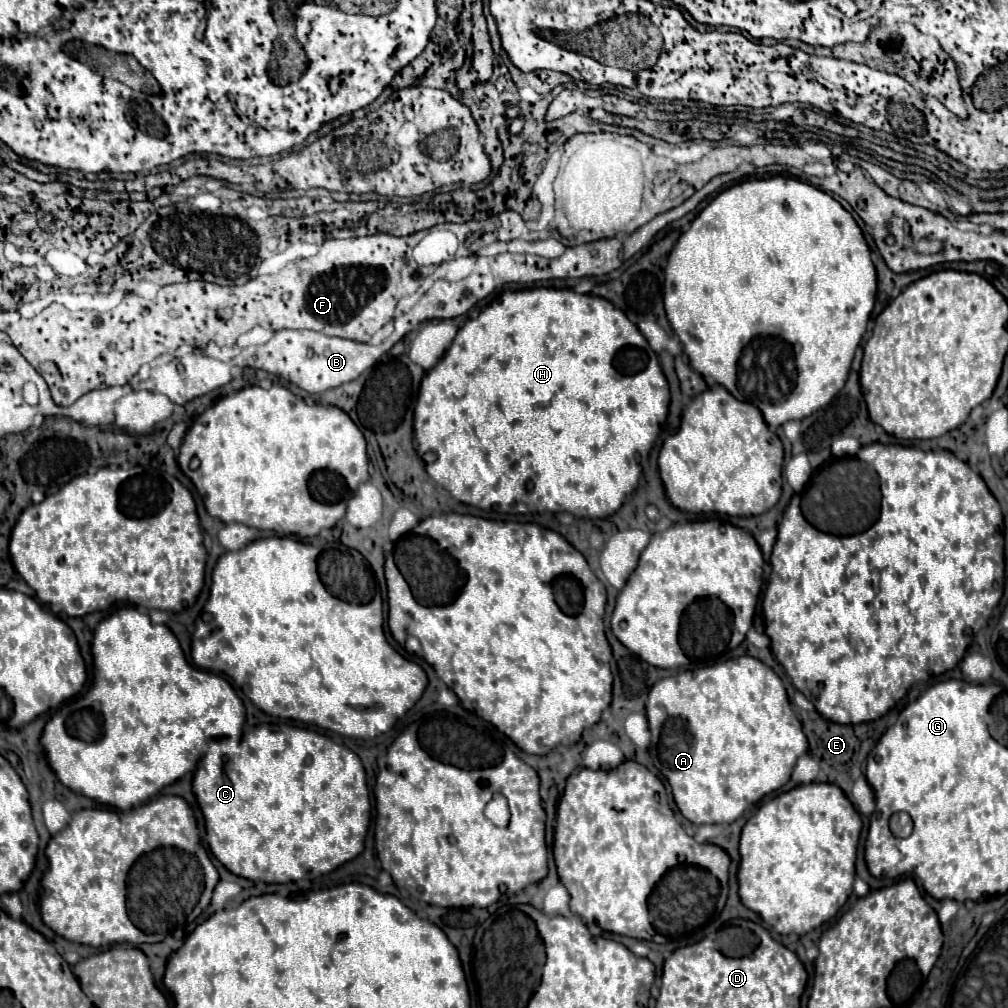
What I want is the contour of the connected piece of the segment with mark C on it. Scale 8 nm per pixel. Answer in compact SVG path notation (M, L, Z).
M261 724L245 733L242 727L240 739L210 739L204 759L179 780L191 782L200 803L205 823L205 834L200 835L202 845L234 875L252 881L290 883L330 873L364 849L372 808L362 761L348 747L316 731L287 724L272 731Z

